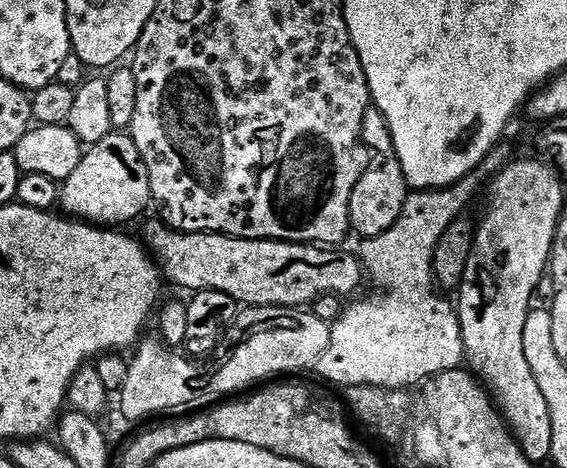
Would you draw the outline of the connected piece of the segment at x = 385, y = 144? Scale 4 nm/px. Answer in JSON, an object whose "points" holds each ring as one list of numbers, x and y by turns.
{"points":[[374,104,365,112,363,142,371,151,371,159,361,180,357,180,357,188,353,188,353,200,349,200,349,220,351,230,359,233,360,239,366,240,381,236,381,232,397,224,405,208,409,187,405,172,401,168,401,160,397,160,397,152,393,148,393,136,389,132,389,124]]}

